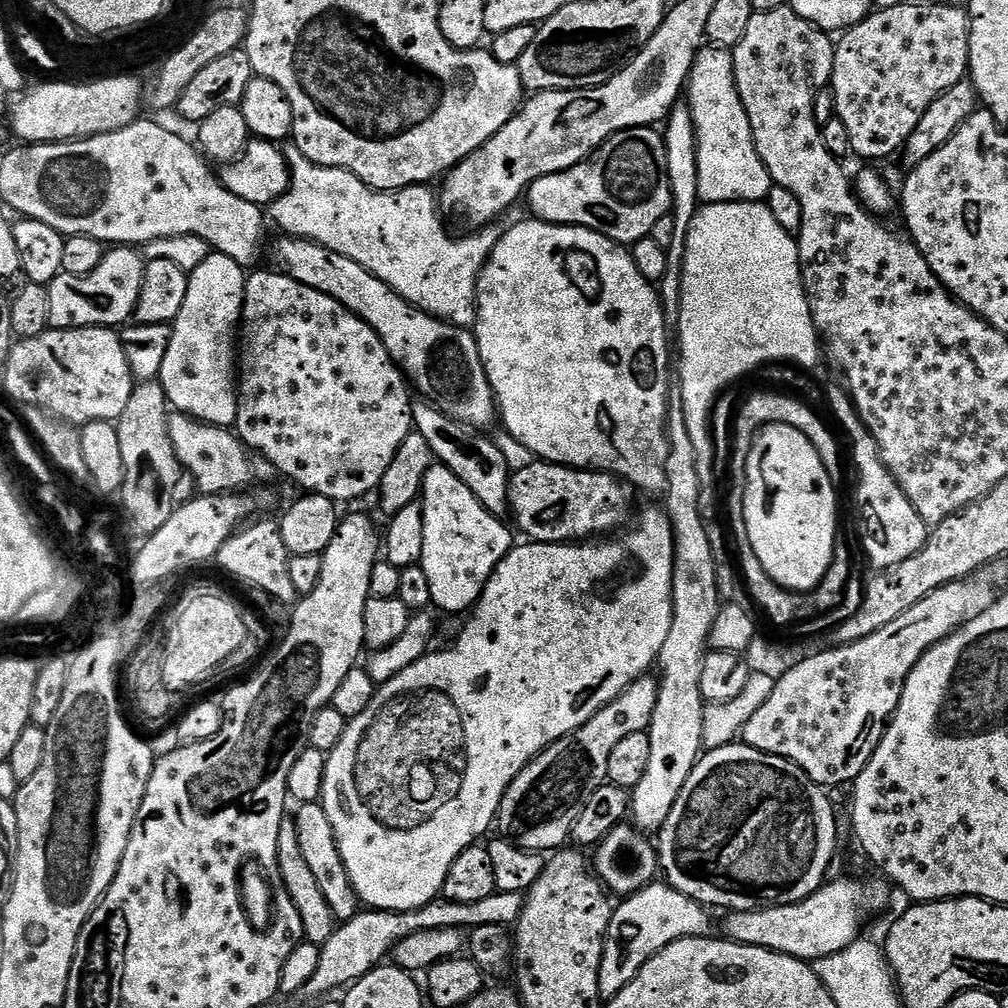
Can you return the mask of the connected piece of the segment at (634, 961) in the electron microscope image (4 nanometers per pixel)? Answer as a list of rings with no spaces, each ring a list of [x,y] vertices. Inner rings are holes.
[[[656,882],[650,890],[637,892],[634,897],[636,908],[617,907],[612,913],[608,937],[604,940],[604,957],[600,967],[601,997],[617,996],[654,954],[663,948],[690,936],[707,937],[709,909],[690,899],[667,882]]]

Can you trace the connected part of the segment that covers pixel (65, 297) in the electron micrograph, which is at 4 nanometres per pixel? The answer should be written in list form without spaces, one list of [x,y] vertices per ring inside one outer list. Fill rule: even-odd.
[[[116,246],[105,251],[102,262],[98,262],[98,270],[90,270],[90,274],[66,274],[61,272],[50,283],[47,290],[50,294],[50,325],[58,328],[111,328],[124,326],[133,319],[138,298],[142,294],[142,282],[144,281],[144,269],[146,260],[139,256],[137,249],[132,246]]]

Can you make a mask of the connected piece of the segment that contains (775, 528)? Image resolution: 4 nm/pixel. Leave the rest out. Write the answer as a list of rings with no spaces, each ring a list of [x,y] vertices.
[[[767,424],[765,428],[760,430],[752,444],[750,458],[746,462],[744,521],[746,522],[746,530],[750,534],[750,546],[754,546],[754,554],[758,554],[758,562],[762,562],[762,570],[766,570],[766,574],[770,574],[770,578],[774,578],[774,582],[778,582],[778,586],[788,589],[789,592],[801,594],[812,592],[824,581],[830,570],[838,543],[838,537],[836,537],[836,487],[837,485],[830,478],[822,458],[818,458],[818,450],[814,450],[810,438],[806,438],[806,434],[802,434],[802,430],[794,430],[794,426],[789,424]]]

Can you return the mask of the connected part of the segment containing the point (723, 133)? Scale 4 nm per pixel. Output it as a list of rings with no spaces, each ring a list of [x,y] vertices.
[[[705,46],[700,49],[686,85],[686,103],[692,110],[698,146],[698,194],[704,204],[721,204],[735,200],[767,201],[769,190],[774,187],[772,176],[766,170],[758,150],[754,146],[754,134],[750,118],[742,106],[742,98],[736,89],[734,62],[727,48]]]

